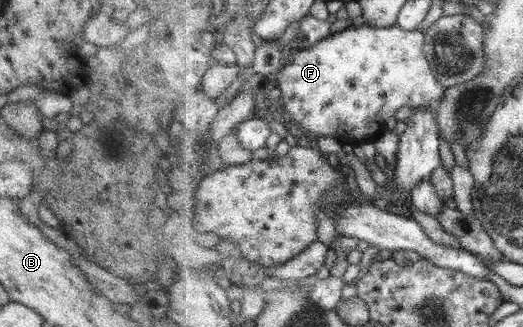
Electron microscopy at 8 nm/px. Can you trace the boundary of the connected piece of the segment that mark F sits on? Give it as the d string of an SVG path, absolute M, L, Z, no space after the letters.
M366 23L358 28L349 26L330 34L313 46L298 48L279 72L272 88L278 89L283 102L283 117L295 122L317 136L333 136L343 145L359 146L375 143L386 130L389 118L403 106L420 108L440 102L446 87L433 72L425 48L425 33L420 29L408 31L398 24L373 27Z

